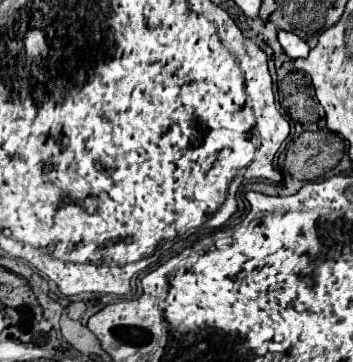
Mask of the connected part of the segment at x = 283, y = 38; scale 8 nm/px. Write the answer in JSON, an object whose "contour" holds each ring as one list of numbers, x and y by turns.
{"contour":[[278,31,278,41,282,45,282,49,286,51,286,55,290,59,300,59,300,57,308,57,310,47,306,45,306,41,302,41,296,33,288,33,288,31]]}

